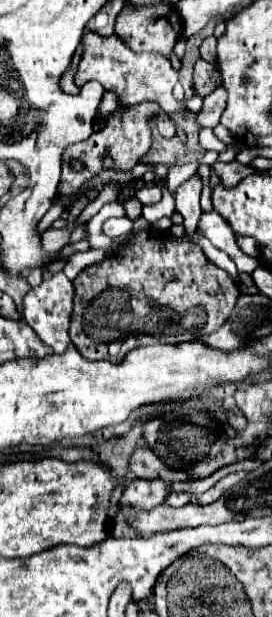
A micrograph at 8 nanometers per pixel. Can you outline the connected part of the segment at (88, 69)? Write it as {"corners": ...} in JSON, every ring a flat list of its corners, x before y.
{"corners":[[88,32,82,42,84,42,84,54,74,78,78,88,82,88,88,80,96,80,106,90,116,92,124,104,140,104,142,100,154,100,168,114,186,112,186,100,176,100,172,94,178,82,178,72,170,66,168,58,164,58,162,54,146,54,146,52,134,54,114,34,104,38,94,32]]}

